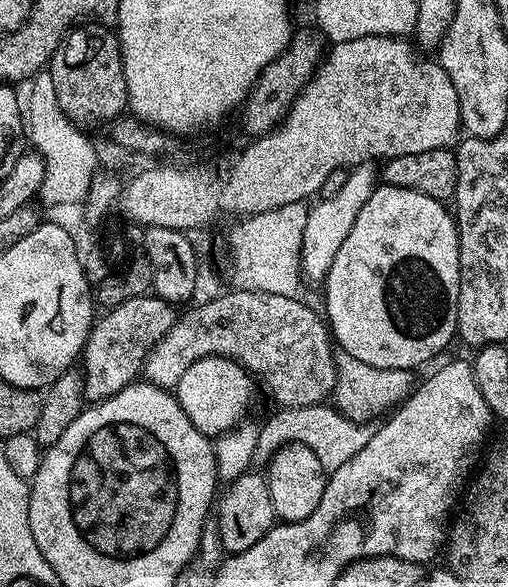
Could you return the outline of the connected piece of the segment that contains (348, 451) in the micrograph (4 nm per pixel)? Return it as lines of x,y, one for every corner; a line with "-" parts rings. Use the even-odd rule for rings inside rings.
329,404
299,408
286,406
276,412
278,414
271,415
266,420
265,427
262,425
257,432
253,461
261,468
268,467
269,461
279,448
294,442
311,448
311,452
315,452
316,458
319,459
319,464
323,464
326,472
332,472
335,468
343,468
343,464
347,464
347,460
351,460
355,452
361,451
366,446
367,440
371,440
374,431
374,427
368,421
348,418

